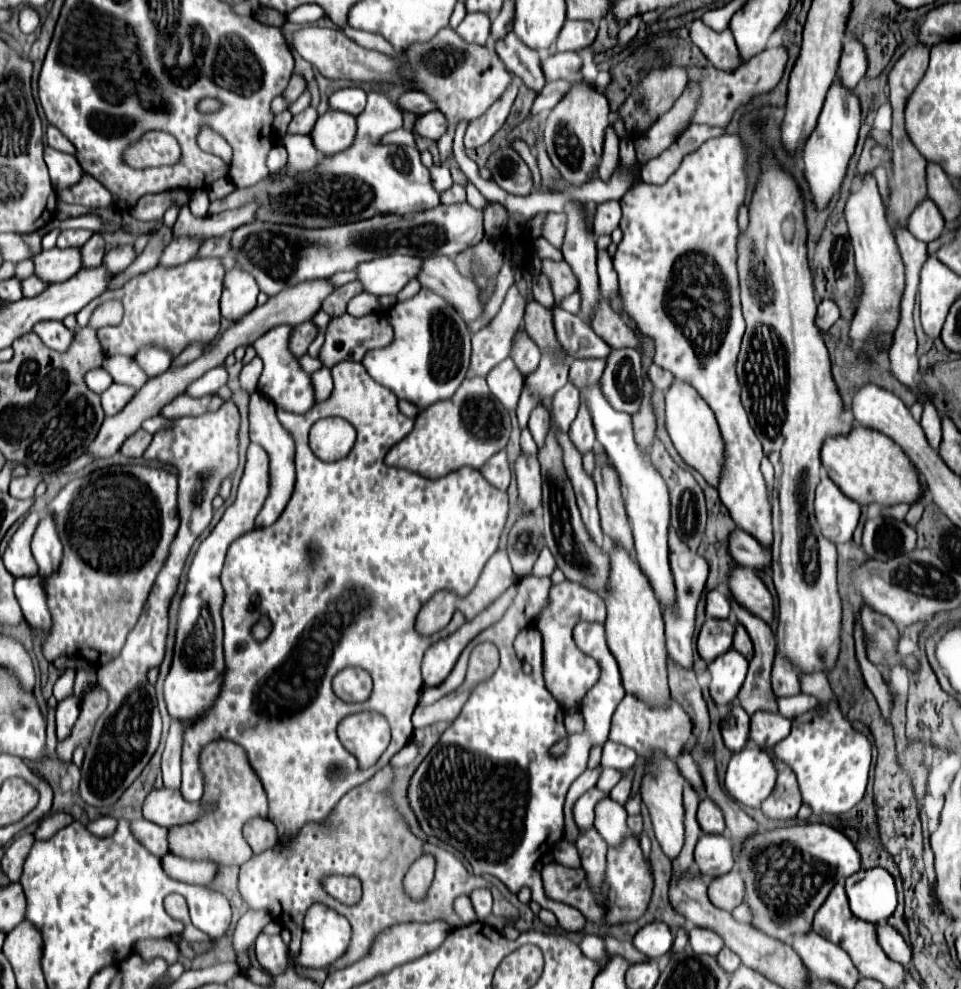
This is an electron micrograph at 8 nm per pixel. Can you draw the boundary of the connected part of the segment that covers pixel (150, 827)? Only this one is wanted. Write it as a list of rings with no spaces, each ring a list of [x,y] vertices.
[[[144,818],[140,820],[132,820],[130,822],[130,828],[134,832],[134,838],[148,850],[152,852],[154,856],[162,858],[166,852],[168,852],[168,842],[166,842],[166,834],[168,830],[154,824],[154,822],[148,822]]]

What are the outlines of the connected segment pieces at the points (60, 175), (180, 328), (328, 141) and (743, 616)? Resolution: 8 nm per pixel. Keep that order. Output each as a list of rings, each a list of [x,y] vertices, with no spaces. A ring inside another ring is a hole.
[[[46,146],[44,160],[48,164],[50,178],[52,178],[52,184],[56,190],[68,188],[82,178],[82,168],[72,154],[64,154],[64,152],[58,152],[58,150]]]
[[[194,258],[194,260],[188,260],[180,266],[174,266],[174,268],[152,268],[144,274],[138,274],[134,276],[122,290],[112,290],[112,292],[104,292],[102,296],[98,296],[98,300],[92,300],[86,308],[82,308],[78,312],[78,326],[84,328],[88,326],[88,320],[92,316],[92,312],[106,300],[116,300],[120,298],[122,300],[122,306],[124,306],[124,318],[118,326],[106,326],[106,328],[100,328],[98,330],[98,340],[100,340],[100,346],[102,346],[102,352],[106,356],[116,356],[116,354],[122,354],[122,356],[128,356],[128,358],[134,358],[138,354],[138,348],[144,348],[144,346],[158,346],[158,348],[166,348],[174,358],[192,342],[200,342],[204,344],[204,348],[208,348],[218,332],[220,332],[220,294],[222,294],[222,280],[224,280],[224,266],[220,264],[218,258]]]
[[[328,110],[322,114],[314,124],[314,132],[310,132],[310,138],[314,140],[318,152],[326,156],[346,150],[354,142],[354,136],[356,118],[338,110]]]
[[[730,602],[732,604],[732,616],[746,628],[746,632],[750,634],[752,638],[752,644],[754,644],[754,658],[750,660],[750,670],[748,670],[748,676],[746,676],[746,682],[738,694],[738,700],[740,700],[740,706],[748,712],[748,714],[754,714],[758,710],[768,710],[768,712],[778,712],[778,706],[776,706],[776,696],[770,688],[770,672],[772,672],[772,664],[774,664],[774,656],[776,656],[776,640],[774,640],[774,634],[770,630],[770,626],[756,618],[756,616],[750,616],[750,612],[746,612],[740,604],[736,602]]]

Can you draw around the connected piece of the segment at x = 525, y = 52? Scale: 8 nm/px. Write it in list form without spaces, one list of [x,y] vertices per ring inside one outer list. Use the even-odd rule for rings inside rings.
[[[512,32],[506,34],[506,38],[496,40],[494,42],[494,50],[500,56],[500,60],[504,62],[504,66],[518,76],[530,90],[534,90],[536,94],[542,92],[544,88],[544,74],[540,70],[540,60],[538,60],[538,52],[534,52],[532,48],[526,48],[518,36],[514,36]]]

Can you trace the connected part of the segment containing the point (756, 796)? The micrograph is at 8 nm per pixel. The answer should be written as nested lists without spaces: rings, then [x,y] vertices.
[[[746,746],[742,752],[736,752],[728,764],[726,790],[736,802],[760,808],[772,794],[776,776],[778,772],[772,756],[760,748]]]

